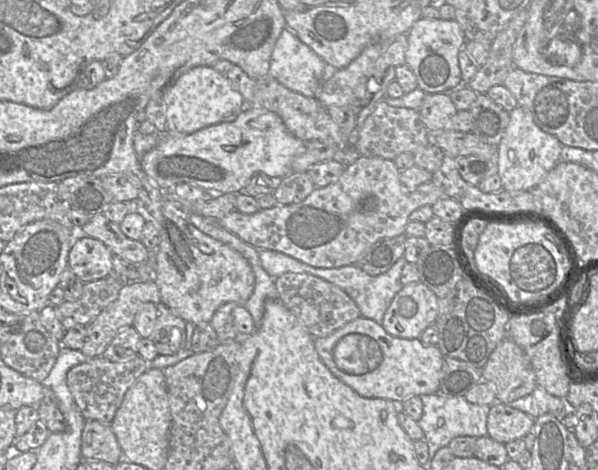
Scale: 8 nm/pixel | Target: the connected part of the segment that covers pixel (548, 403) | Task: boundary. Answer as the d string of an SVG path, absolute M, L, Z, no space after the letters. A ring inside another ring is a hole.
M536 386L530 394L514 400L508 405L528 414L534 419L543 414L552 414L561 421L571 410L564 398L553 396L539 386Z

